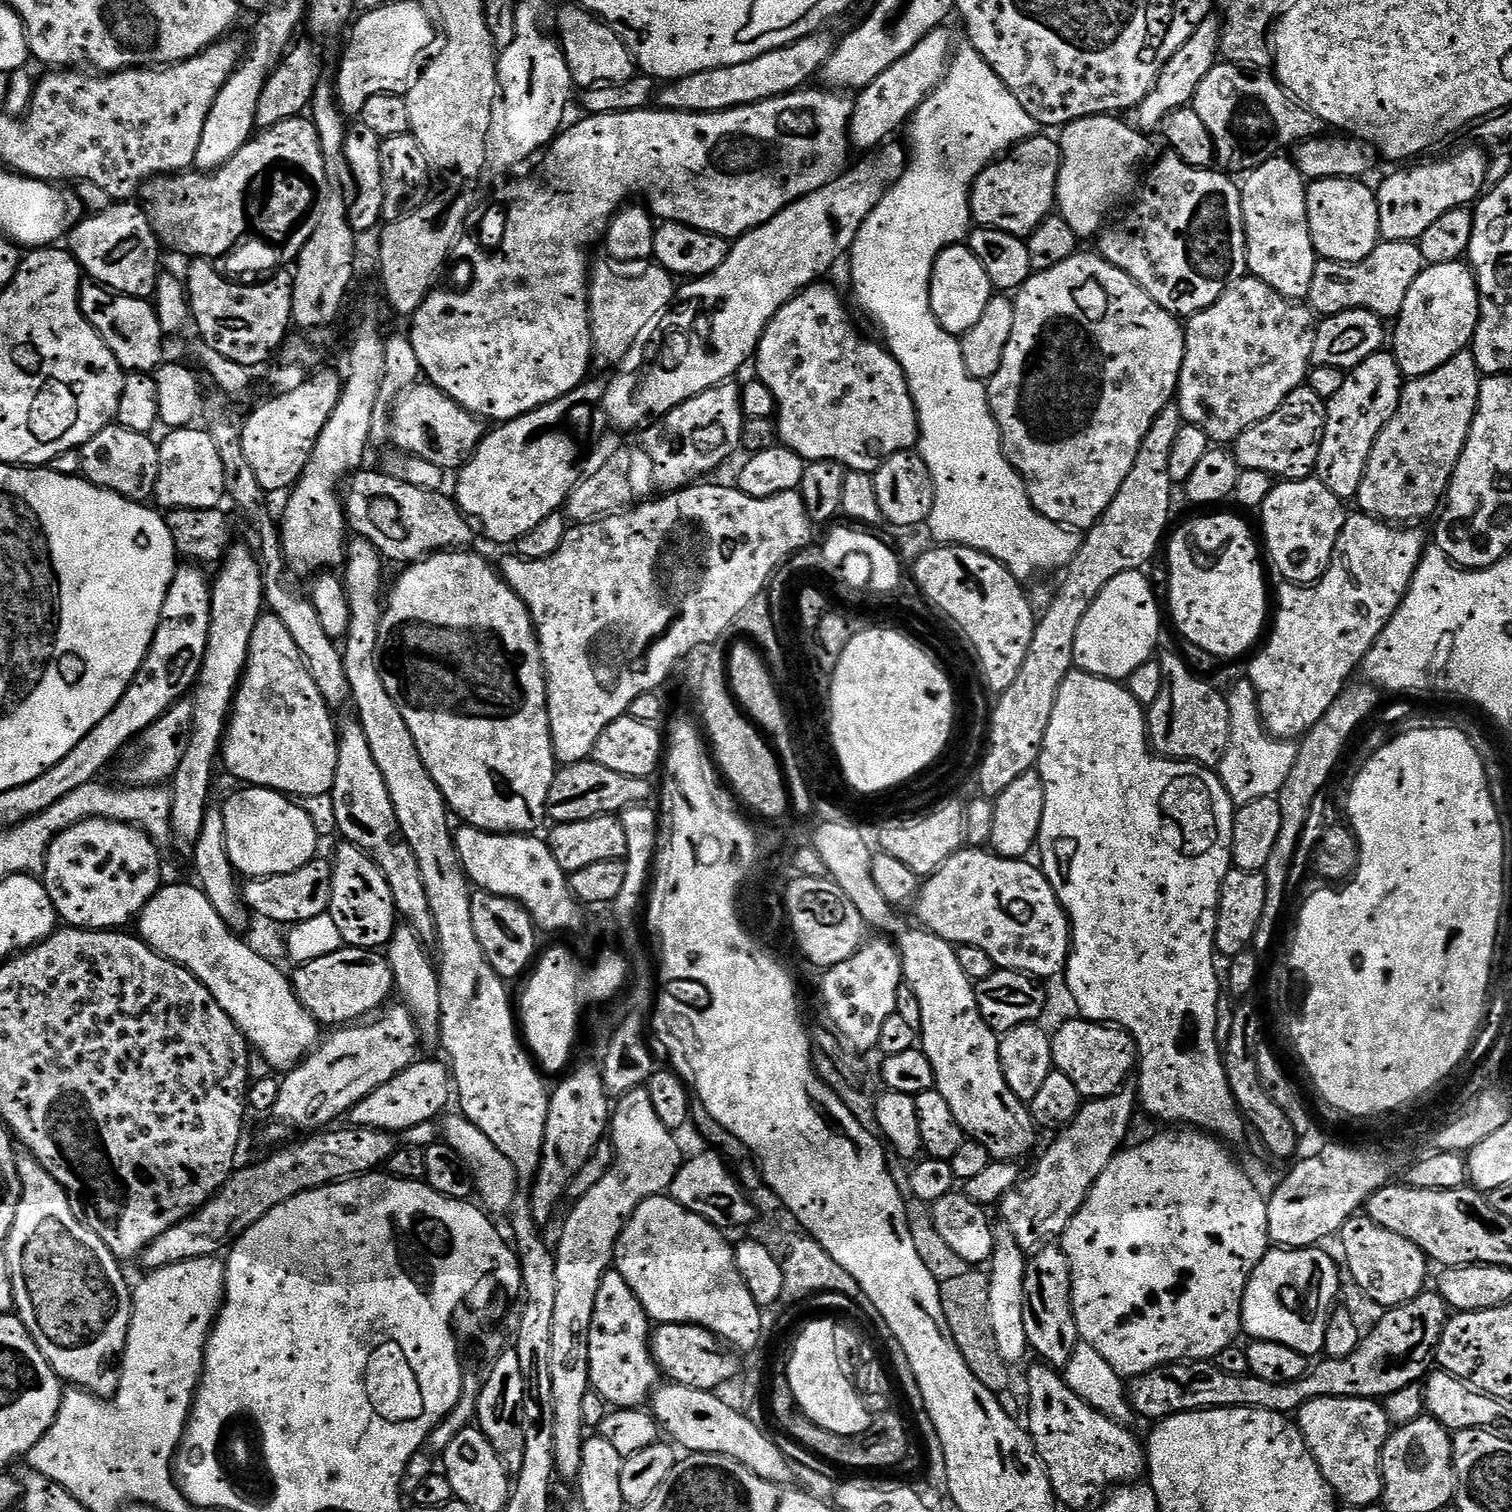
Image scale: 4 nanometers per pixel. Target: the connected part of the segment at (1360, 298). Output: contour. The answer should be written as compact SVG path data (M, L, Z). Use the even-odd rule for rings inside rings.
M1384 240L1377 243L1376 249L1369 256L1353 264L1317 259L1314 282L1306 300L1320 318L1359 308L1381 318L1395 318L1402 310L1402 302L1406 302L1410 286L1414 286L1414 278L1418 278L1425 267L1419 243L1411 240Z

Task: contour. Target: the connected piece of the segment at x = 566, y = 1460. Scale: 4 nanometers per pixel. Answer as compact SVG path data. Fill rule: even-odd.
M647 1087L635 1088L630 1090L622 1097L615 1101L614 1111L610 1116L610 1143L612 1145L612 1165L606 1170L606 1174L602 1178L602 1182L598 1182L598 1186L590 1186L590 1190L586 1190L586 1194L579 1197L575 1201L576 1204L568 1212L568 1217L564 1220L564 1229L560 1232L560 1241L554 1244L554 1255L556 1258L556 1273L558 1274L558 1290L554 1294L554 1346L550 1346L550 1375L554 1378L554 1462L556 1463L557 1477L562 1481L575 1481L576 1475L580 1472L582 1466L582 1446L586 1439L586 1425L582 1418L582 1402L590 1390L588 1382L588 1339L590 1338L590 1318L594 1318L594 1298L598 1298L598 1286L602 1282L602 1278L610 1271L614 1264L616 1254L616 1243L620 1240L620 1235L629 1218L634 1214L634 1210L638 1210L638 1206L642 1206L642 1202L646 1202L655 1196L665 1195L671 1189L674 1178L678 1174L682 1163L682 1155L680 1156L680 1144L675 1140L673 1129L662 1126L662 1122L658 1122L658 1114L654 1111L653 1104L650 1103L650 1094Z

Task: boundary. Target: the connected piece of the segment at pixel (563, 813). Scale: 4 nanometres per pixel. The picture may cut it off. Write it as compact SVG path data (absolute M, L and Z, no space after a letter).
M594 758L579 760L573 764L565 764L557 767L554 782L550 782L548 791L548 814L547 819L553 825L569 824L570 822L582 822L590 818L599 816L616 816L628 808L633 808L635 804L648 804L652 796L651 779L634 774L618 774L614 770L609 770L602 766Z

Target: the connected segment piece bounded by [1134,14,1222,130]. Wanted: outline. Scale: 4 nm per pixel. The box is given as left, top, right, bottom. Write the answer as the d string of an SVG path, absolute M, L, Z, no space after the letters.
M1209 14L1194 30L1192 37L1177 50L1174 58L1170 58L1170 62L1161 70L1150 94L1146 94L1146 98L1142 98L1140 105L1134 109L1135 127L1141 130L1159 129L1171 112L1191 105L1198 90L1198 82L1202 82L1202 78L1206 78L1206 74L1210 74L1210 70L1218 63L1221 23L1219 15Z

